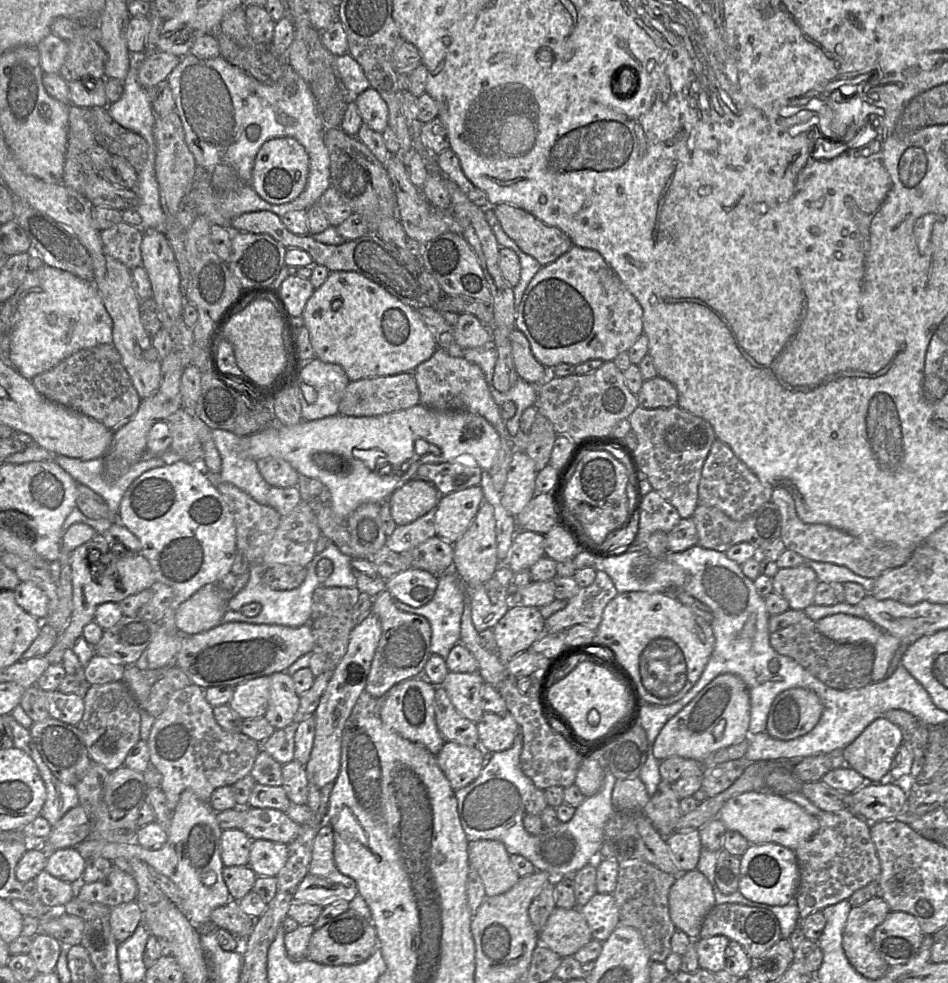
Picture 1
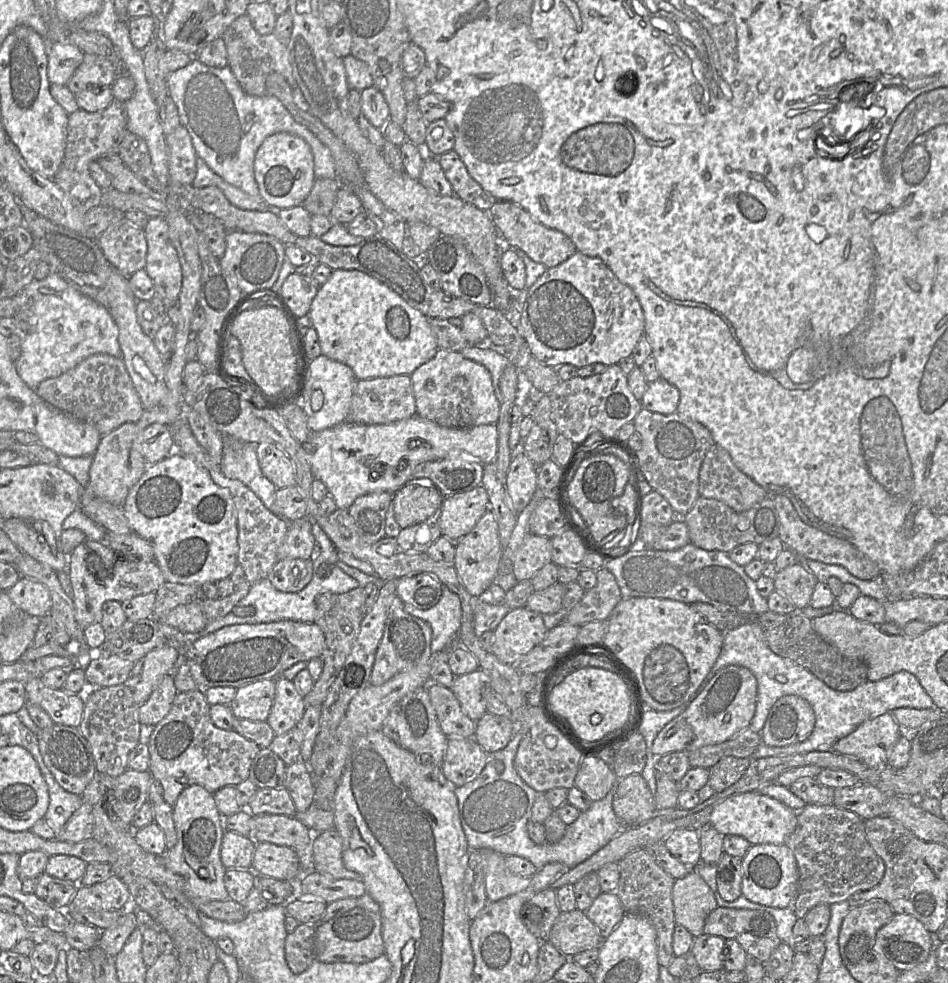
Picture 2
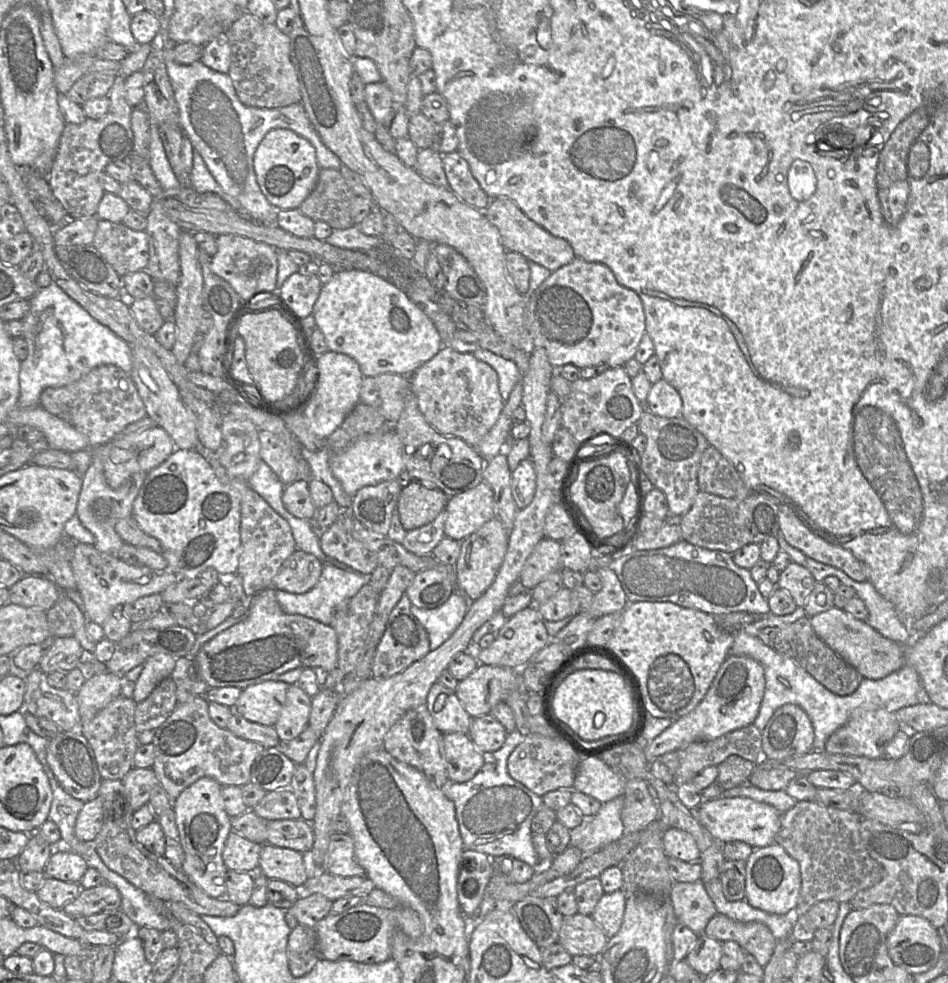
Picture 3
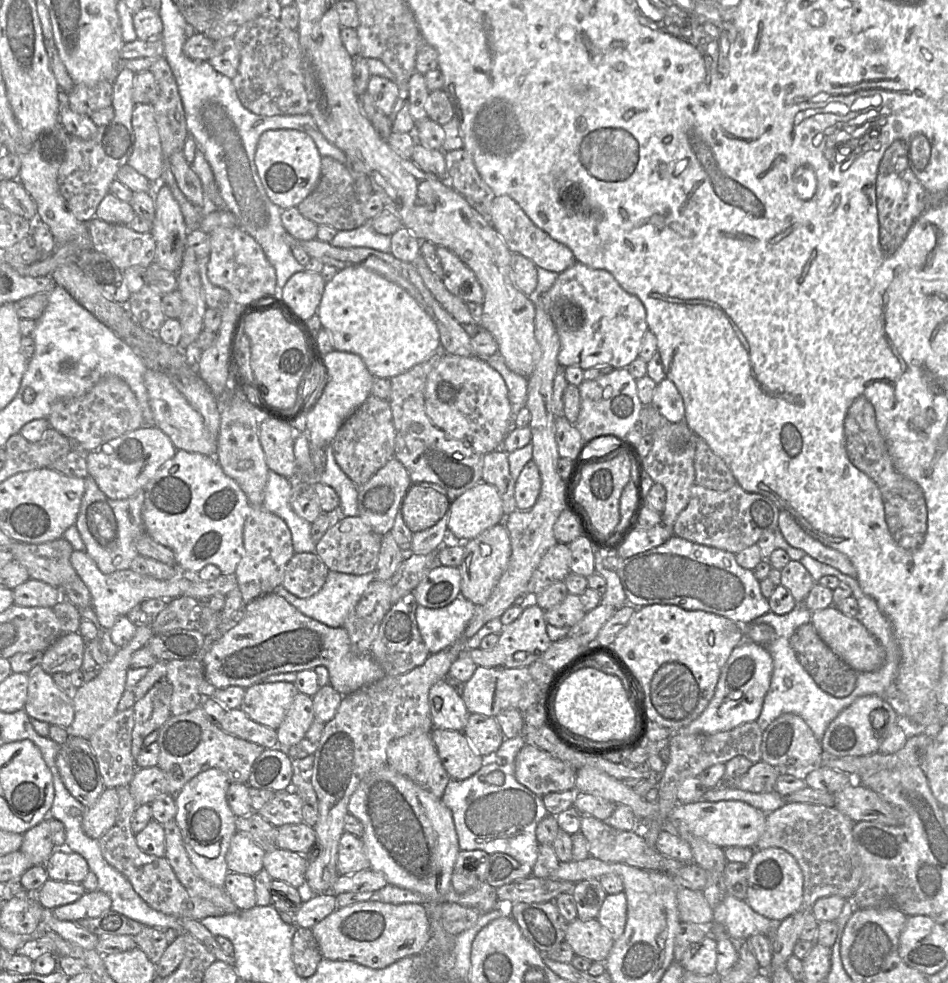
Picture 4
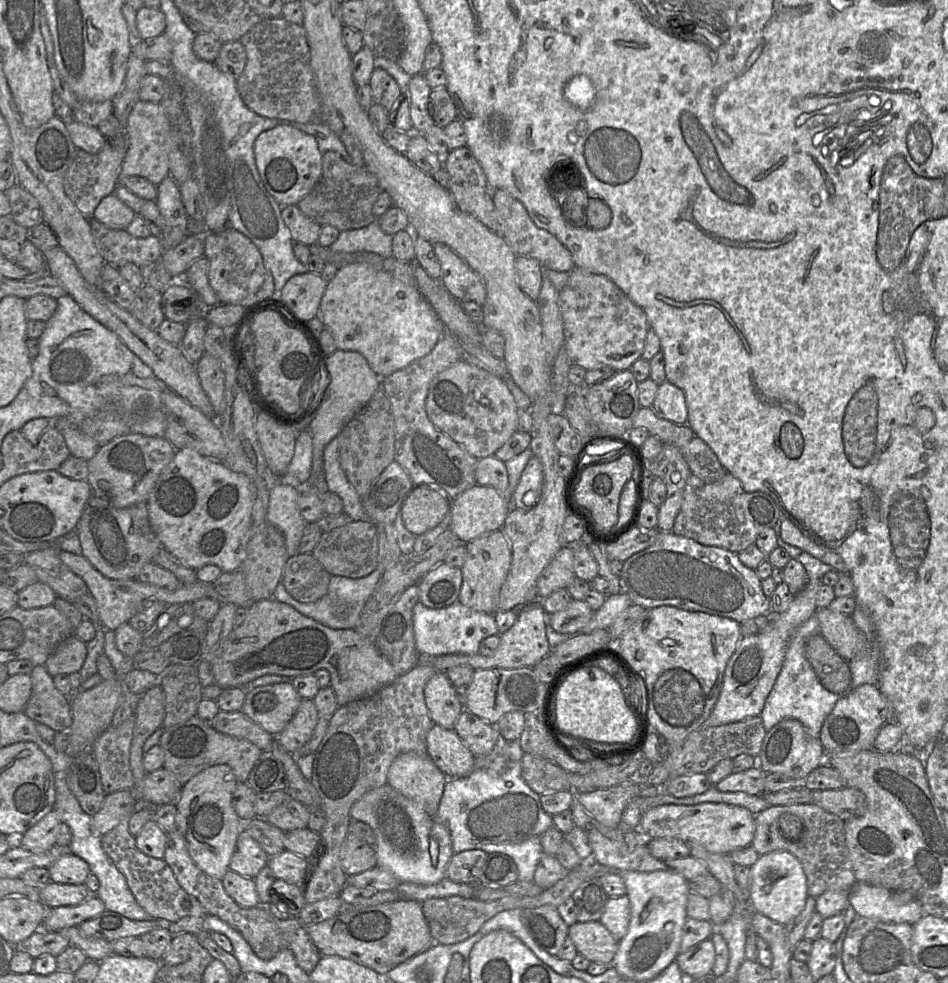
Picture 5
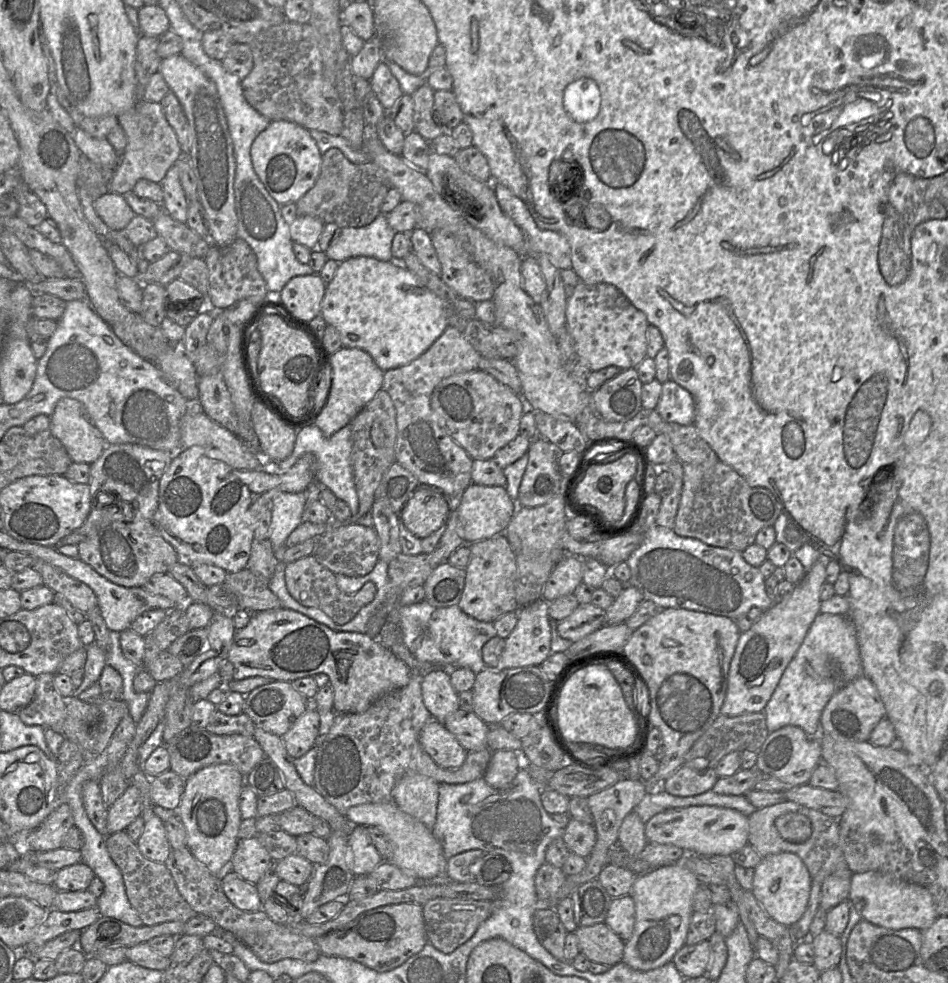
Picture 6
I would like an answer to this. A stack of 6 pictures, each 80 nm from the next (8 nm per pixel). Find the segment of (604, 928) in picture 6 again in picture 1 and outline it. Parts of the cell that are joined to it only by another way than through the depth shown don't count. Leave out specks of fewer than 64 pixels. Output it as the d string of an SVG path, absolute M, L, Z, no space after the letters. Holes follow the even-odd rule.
M556 907L538 933L539 944L559 956L572 956L593 939L579 908Z

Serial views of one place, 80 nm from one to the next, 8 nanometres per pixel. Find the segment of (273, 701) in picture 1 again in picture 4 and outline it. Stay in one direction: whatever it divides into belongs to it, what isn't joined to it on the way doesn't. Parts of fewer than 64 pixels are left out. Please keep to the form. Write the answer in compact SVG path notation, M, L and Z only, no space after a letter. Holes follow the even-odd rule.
M298 692L281 725L276 729L278 747L285 749L303 739L315 721L313 698Z

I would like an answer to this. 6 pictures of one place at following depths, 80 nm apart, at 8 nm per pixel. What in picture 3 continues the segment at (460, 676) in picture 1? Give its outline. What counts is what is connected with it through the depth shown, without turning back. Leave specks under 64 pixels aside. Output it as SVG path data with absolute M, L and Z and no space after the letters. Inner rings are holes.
M479 664L454 690L471 718L491 712L499 702L505 702L514 690L523 689L520 669Z

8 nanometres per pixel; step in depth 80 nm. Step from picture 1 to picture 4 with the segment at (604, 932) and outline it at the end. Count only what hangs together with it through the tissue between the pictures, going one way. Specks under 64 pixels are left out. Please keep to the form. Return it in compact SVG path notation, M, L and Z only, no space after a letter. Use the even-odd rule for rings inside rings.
M625 892L607 895L596 918L611 937L616 940L624 932L627 919L627 899Z

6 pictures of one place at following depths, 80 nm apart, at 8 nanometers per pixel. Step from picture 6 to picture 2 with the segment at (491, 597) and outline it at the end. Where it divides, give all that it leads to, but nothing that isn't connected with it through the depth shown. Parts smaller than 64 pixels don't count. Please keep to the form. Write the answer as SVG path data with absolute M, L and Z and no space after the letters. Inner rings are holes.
M489 508L474 528L455 542L454 568L460 581L474 598L483 594L500 574L502 554L503 548L499 540L498 524Z

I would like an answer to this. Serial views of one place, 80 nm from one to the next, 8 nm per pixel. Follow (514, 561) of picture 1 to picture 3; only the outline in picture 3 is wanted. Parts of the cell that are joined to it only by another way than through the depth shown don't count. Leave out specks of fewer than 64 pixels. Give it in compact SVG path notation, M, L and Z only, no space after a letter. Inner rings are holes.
M545 537L527 558L519 581L532 590L546 576L562 568L561 542Z

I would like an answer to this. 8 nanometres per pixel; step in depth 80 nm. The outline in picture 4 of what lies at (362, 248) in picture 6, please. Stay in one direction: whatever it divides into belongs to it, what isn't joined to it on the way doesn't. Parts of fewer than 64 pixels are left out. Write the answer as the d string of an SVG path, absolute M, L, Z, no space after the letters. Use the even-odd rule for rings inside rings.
M370 222L352 230L338 231L329 243L335 247L367 247L381 252L391 252L391 235L376 232Z

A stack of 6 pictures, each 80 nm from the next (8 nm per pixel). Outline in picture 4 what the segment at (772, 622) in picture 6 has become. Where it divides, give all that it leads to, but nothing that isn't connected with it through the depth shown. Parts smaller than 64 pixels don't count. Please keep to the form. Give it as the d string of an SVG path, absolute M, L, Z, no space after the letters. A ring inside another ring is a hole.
M744 640L730 653L721 670L714 695L706 709L687 727L674 733L713 734L756 721L770 686L772 671L773 660L766 647Z

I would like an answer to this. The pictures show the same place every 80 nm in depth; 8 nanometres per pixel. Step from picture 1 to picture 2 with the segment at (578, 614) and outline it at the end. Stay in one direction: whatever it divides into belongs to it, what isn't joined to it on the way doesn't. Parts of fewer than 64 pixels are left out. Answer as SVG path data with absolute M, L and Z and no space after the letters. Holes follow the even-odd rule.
M600 568L596 571L596 577L596 586L584 592L582 599L561 623L582 626L609 618L623 597L614 575L608 569Z

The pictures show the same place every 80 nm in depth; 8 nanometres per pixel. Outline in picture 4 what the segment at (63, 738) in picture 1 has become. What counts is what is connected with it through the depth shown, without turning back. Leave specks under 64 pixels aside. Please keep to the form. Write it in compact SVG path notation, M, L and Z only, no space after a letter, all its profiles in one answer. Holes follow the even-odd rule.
M70 736L60 746L56 764L70 794L86 808L92 807L105 790L105 786L98 761L88 740Z

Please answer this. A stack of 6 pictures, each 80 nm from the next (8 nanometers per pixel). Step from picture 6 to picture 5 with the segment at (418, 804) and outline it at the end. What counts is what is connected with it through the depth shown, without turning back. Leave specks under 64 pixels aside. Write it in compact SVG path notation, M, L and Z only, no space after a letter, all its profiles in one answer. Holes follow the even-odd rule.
M403 753L392 762L388 784L408 799L420 804L432 817L437 812L448 777L429 756Z

